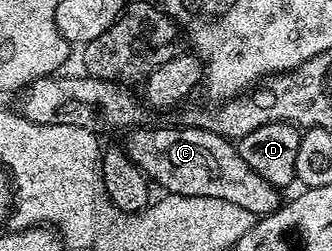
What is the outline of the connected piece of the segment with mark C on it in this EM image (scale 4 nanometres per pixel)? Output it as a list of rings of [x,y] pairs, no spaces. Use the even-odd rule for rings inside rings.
[[[152,127],[129,129],[125,133],[126,140],[122,142],[122,146],[127,157],[154,184],[156,182],[164,188],[165,193],[226,200],[247,209],[256,218],[266,217],[278,210],[282,203],[281,191],[248,167],[231,139],[212,133],[211,130],[194,127]]]

